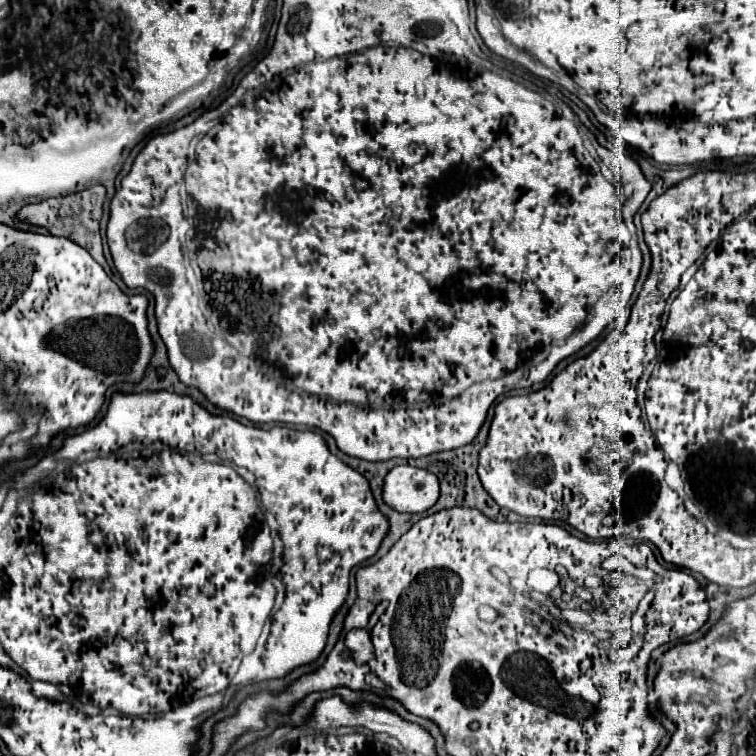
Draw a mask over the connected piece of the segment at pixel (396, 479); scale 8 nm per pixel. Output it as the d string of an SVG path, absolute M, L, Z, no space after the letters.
M395 466L385 476L383 500L397 512L421 514L439 500L439 480L421 468Z

